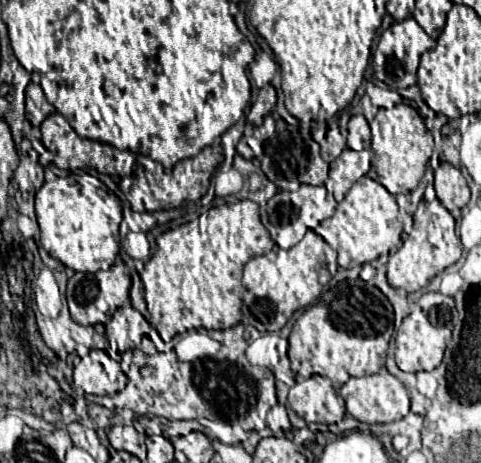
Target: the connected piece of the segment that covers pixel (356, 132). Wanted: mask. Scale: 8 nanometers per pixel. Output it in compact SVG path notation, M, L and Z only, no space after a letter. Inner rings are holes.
M354 115L348 125L347 146L355 151L361 151L371 146L371 131L368 121L363 115Z

